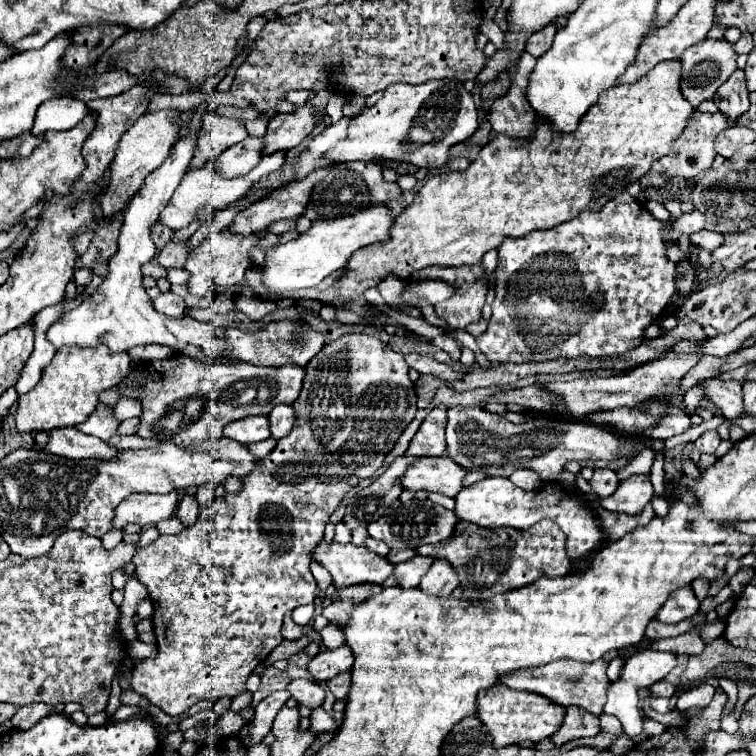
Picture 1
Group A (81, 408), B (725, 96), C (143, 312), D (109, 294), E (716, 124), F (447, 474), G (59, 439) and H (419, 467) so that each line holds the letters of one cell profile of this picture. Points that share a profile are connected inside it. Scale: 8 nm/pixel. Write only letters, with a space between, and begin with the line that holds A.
A
B
C D
E
F H
G

